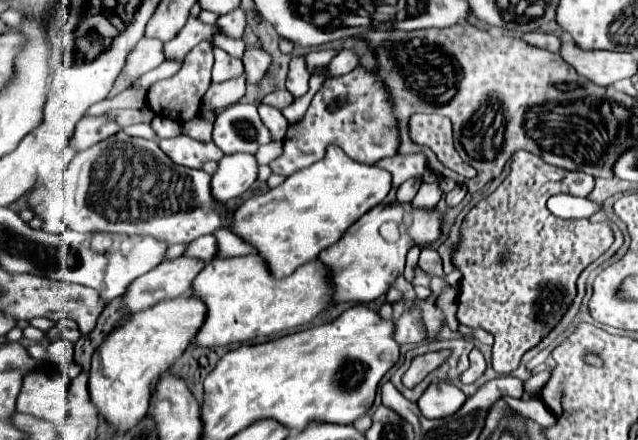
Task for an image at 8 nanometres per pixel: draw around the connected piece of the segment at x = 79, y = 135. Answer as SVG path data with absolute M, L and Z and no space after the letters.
M104 114L98 116L98 118L82 118L78 122L78 128L74 130L74 136L70 138L68 146L72 150L76 150L76 152L78 150L86 150L86 148L94 146L96 142L106 140L108 136L116 134L118 130L120 130L120 126L110 122Z

